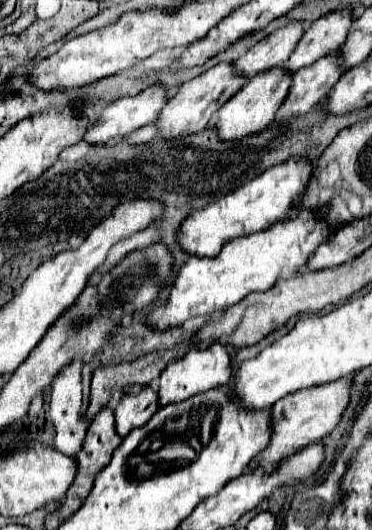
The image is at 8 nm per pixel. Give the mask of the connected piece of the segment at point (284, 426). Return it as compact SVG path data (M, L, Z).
M349 376L349 378L339 378L335 382L313 386L313 388L297 390L293 394L283 396L279 402L275 402L273 404L273 436L269 446L257 456L259 464L267 472L271 472L283 456L293 454L295 450L327 436L339 424L345 408L349 406L351 390L353 390L353 378Z

